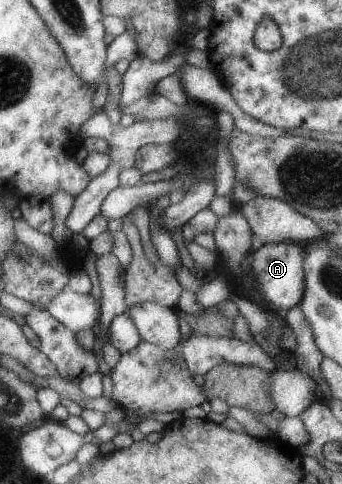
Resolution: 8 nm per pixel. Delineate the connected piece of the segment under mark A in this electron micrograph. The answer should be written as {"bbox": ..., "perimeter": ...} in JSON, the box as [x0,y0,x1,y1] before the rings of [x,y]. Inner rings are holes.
{"bbox":[251,242,305,312],"perimeter":[[[283,242],[266,243],[254,252],[251,252],[251,267],[255,274],[255,287],[261,292],[261,297],[267,302],[268,308],[273,311],[282,309],[286,312],[302,298],[304,292],[304,271],[302,261],[304,260],[305,250],[303,243]]]}

